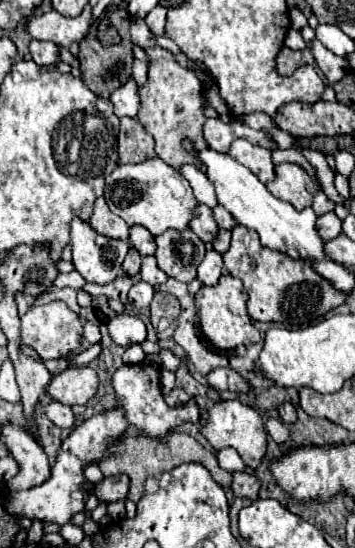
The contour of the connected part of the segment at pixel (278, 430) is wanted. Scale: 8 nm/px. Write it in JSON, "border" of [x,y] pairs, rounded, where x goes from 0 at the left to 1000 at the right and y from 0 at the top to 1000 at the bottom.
{"border":[[[761,761],[761,765],[749,768],[749,786],[755,786],[755,794],[761,794],[783,812],[811,801],[811,779],[794,772],[794,765]]]}

